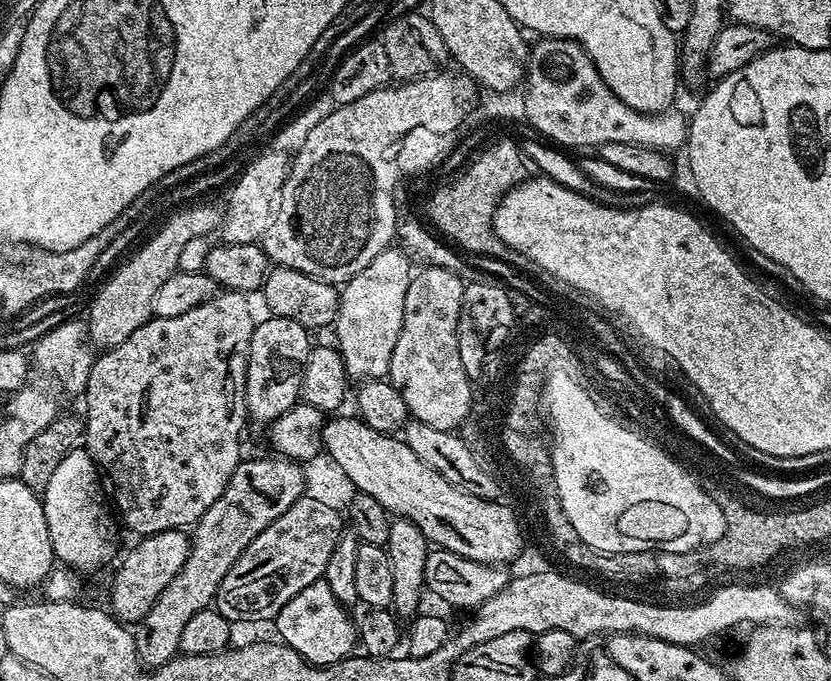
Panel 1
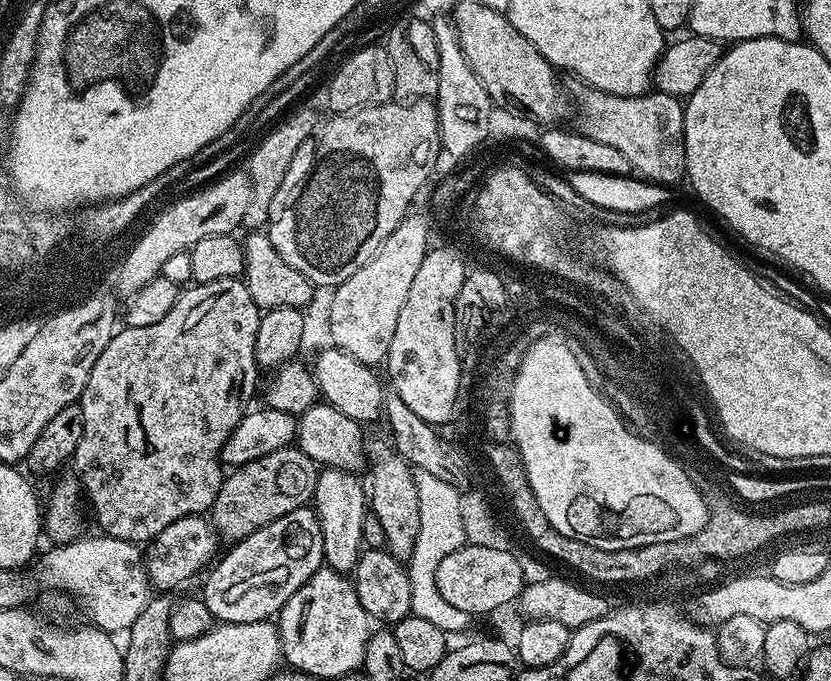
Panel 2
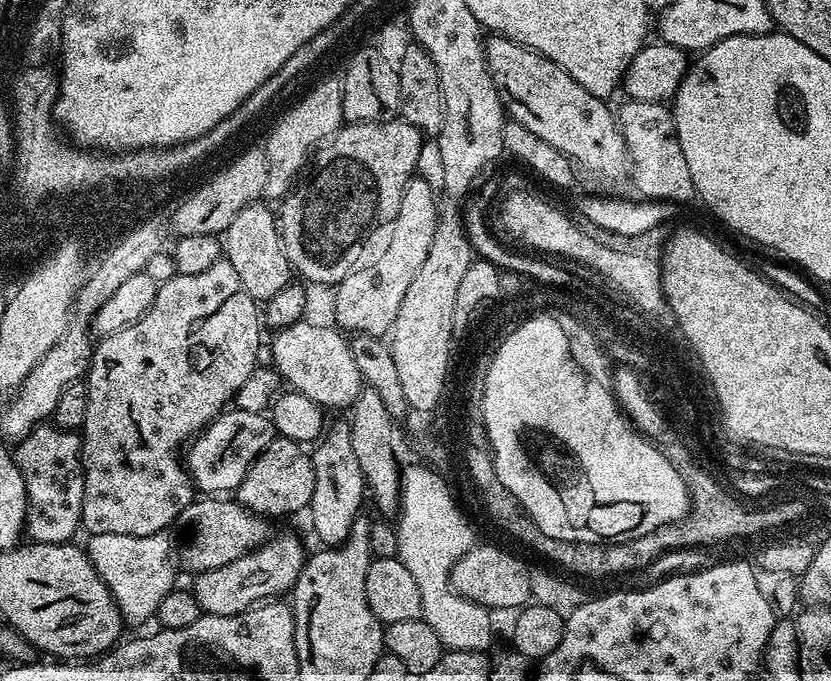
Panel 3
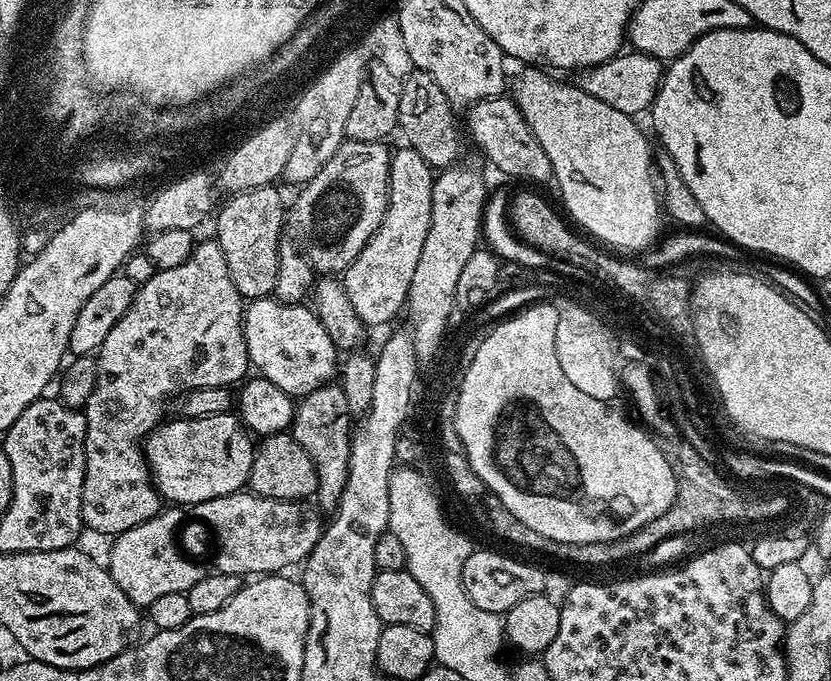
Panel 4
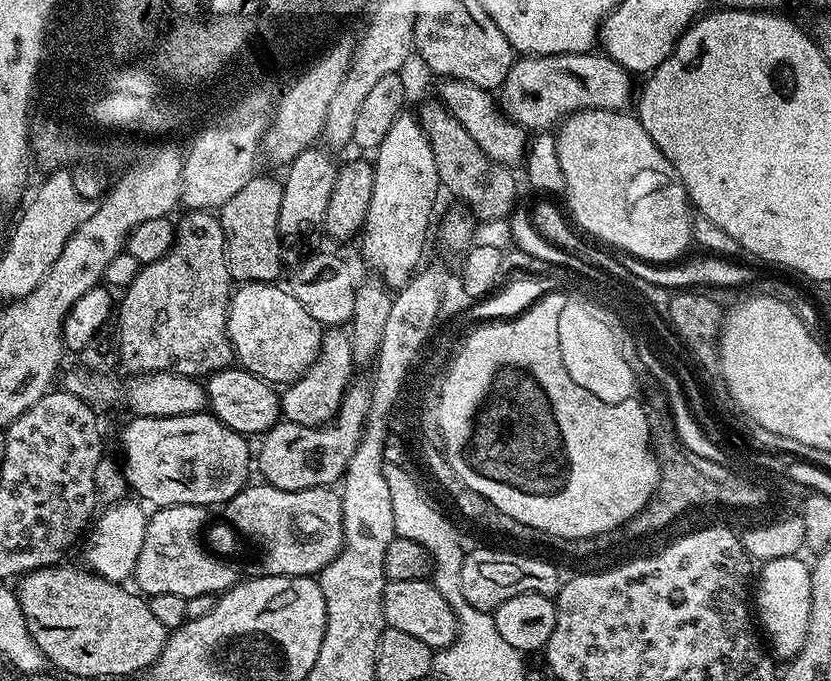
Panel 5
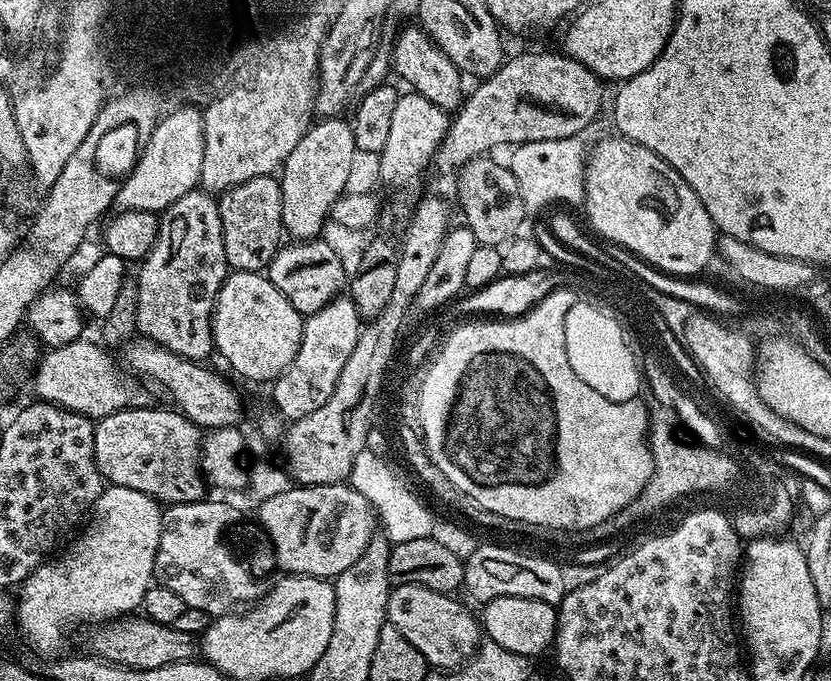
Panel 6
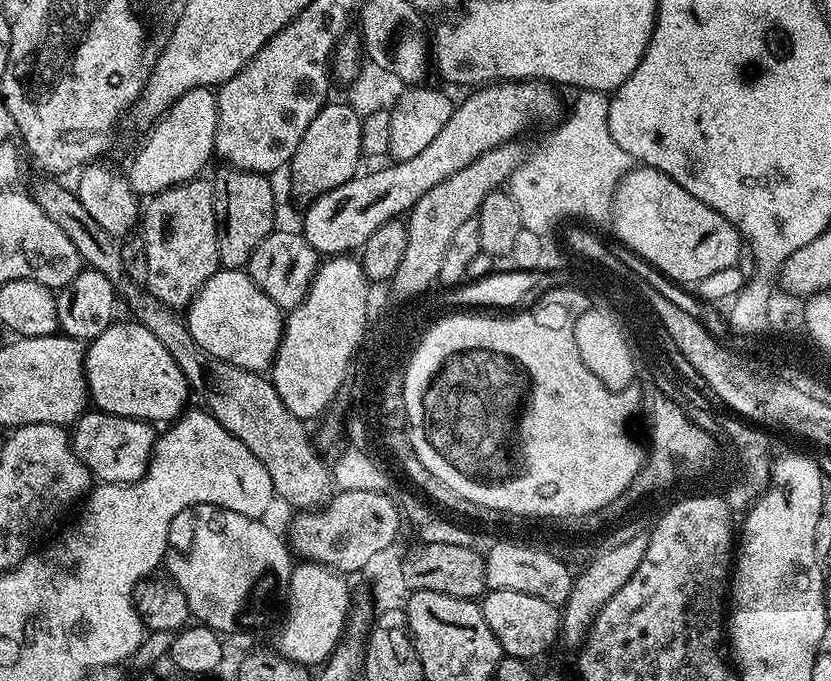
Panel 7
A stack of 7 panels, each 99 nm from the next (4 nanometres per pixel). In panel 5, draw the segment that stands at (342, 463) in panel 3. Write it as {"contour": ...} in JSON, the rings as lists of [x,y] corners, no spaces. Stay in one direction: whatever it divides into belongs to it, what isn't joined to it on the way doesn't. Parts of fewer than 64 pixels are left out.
{"contour":[[[340,328],[327,329],[320,339],[320,353],[314,363],[294,383],[287,385],[280,397],[280,415],[285,420],[316,428],[336,417],[345,390],[353,379],[356,365],[350,353],[347,333]]]}

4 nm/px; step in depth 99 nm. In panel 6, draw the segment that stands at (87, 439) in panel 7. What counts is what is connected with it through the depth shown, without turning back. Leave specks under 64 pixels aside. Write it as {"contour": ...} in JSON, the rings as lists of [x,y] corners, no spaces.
{"contour":[[[123,408],[95,421],[94,458],[98,470],[109,485],[138,490],[165,505],[205,499],[202,430],[180,412],[168,408]]]}

